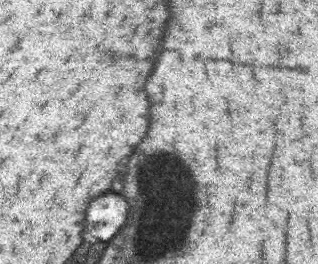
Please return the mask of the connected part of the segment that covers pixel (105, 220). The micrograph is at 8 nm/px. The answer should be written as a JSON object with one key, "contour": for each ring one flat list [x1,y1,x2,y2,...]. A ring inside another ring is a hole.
{"contour":[[105,192,89,204,85,230,99,238,101,242,109,242,125,226,125,220,127,220,125,198,115,192]]}

